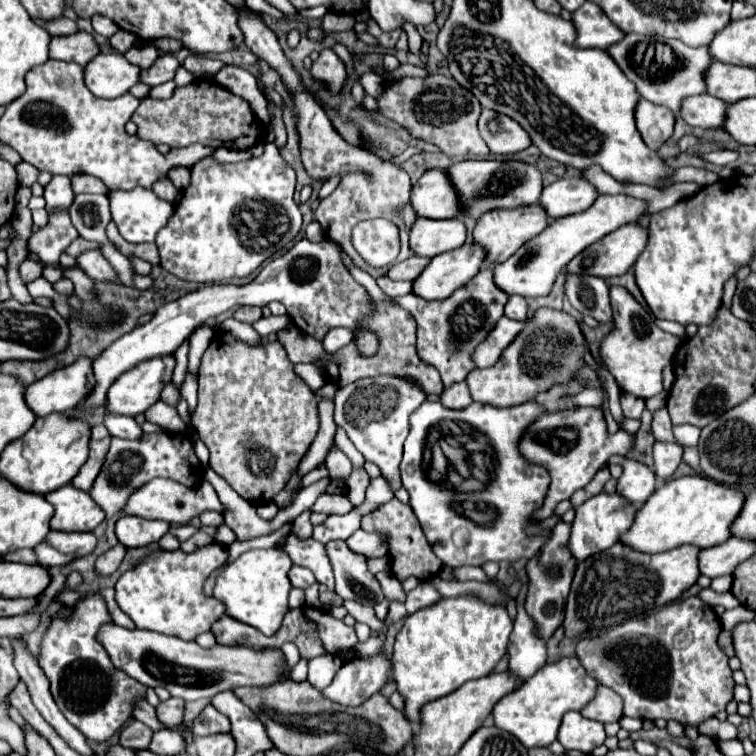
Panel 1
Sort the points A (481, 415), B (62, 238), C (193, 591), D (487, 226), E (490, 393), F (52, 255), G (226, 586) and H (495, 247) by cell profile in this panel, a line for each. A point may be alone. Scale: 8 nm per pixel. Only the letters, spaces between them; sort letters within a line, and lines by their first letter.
A
B F
C
D H
E
G

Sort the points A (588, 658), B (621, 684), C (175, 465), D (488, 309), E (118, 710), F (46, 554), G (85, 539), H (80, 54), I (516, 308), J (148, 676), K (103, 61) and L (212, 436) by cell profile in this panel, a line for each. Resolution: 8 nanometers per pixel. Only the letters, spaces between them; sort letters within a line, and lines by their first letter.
A B
C
D
E
F G
H
I
J
K
L

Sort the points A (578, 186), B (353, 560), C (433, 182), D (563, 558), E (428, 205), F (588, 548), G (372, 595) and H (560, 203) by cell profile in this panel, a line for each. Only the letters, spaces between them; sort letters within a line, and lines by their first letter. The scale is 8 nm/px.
A H
B G
C E
D
F

